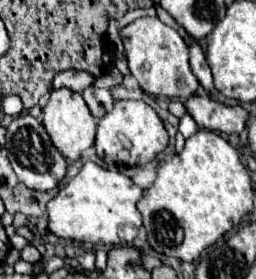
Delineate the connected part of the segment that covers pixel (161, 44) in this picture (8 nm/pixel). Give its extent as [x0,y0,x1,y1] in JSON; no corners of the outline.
[121,16,199,100]

